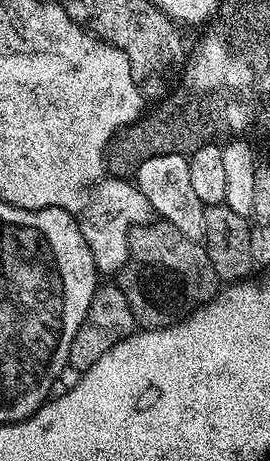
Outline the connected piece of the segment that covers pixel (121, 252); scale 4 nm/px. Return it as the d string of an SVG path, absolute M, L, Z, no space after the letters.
M104 177L94 183L91 195L85 198L85 205L78 215L81 236L85 236L85 244L89 244L89 252L93 252L96 271L103 270L111 276L118 275L127 259L127 235L134 226L140 225L152 217L153 211L149 200L139 191L134 181L126 178Z

